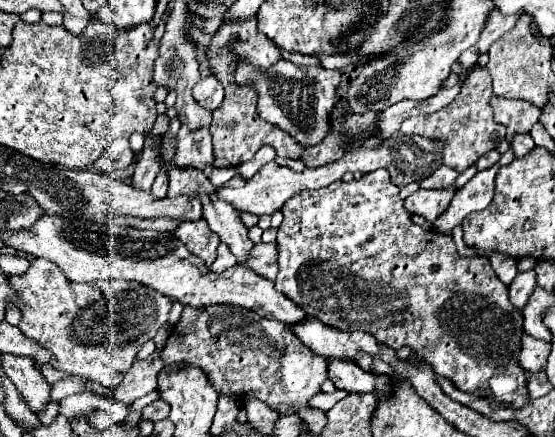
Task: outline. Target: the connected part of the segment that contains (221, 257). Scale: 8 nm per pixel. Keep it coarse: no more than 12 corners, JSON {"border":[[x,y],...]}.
{"border":[[220,243],[218,257],[210,271],[224,273],[238,263],[234,255],[228,255],[228,245]]}

